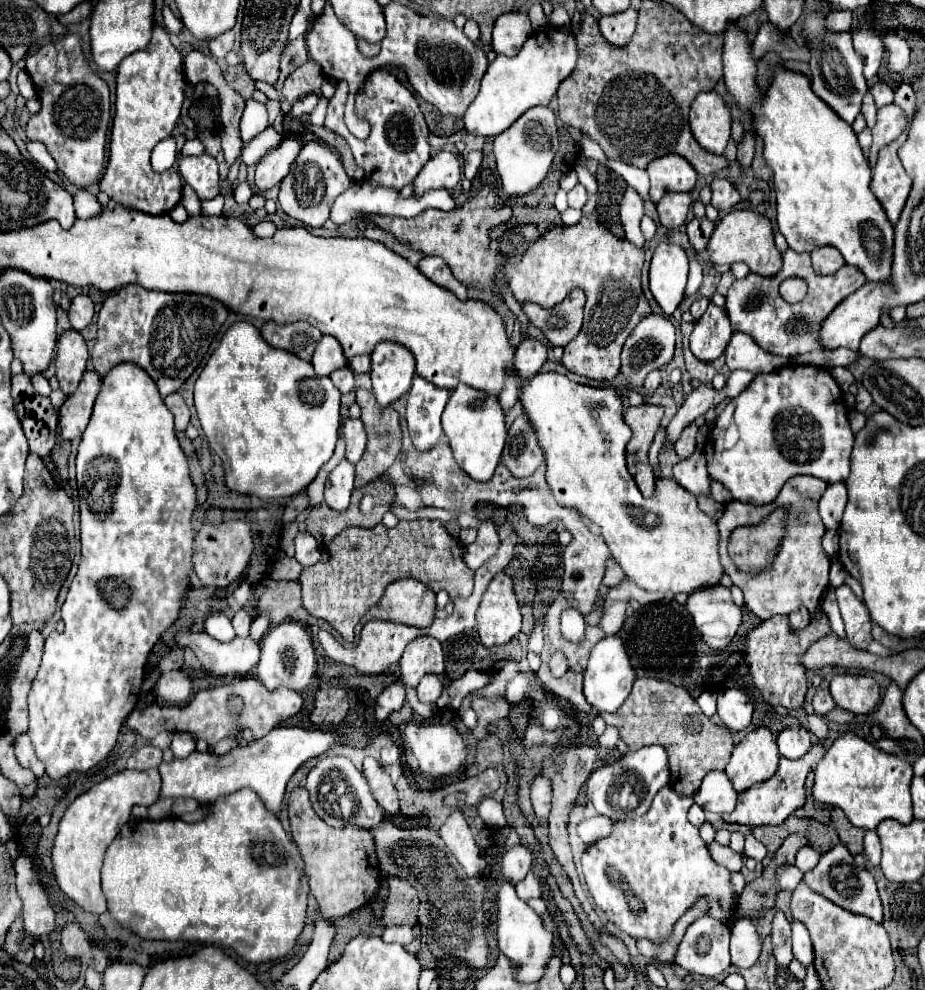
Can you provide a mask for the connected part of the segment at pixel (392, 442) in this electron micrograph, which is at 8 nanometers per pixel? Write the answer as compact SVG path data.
M356 389L356 403L360 405L362 409L362 423L364 423L364 429L366 429L366 435L368 435L368 443L366 443L366 451L364 451L364 457L356 463L356 489L368 485L370 481L382 477L388 467L394 463L398 451L400 451L400 437L402 437L402 431L400 431L400 421L398 421L398 413L392 409L392 407L380 407L372 395L372 391L368 389Z

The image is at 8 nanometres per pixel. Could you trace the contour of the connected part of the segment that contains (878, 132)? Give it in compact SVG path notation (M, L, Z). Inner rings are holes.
M886 105L882 109L878 109L878 121L872 129L872 135L874 135L874 141L872 141L872 147L870 147L870 155L868 155L868 161L870 165L876 163L876 157L878 157L878 151L892 143L902 131L906 129L906 113L898 107L898 105Z

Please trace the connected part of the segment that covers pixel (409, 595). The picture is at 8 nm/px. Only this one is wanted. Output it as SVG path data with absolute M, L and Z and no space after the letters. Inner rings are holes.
M398 579L368 611L364 623L370 619L380 619L412 627L428 627L432 625L434 617L436 593L416 579Z

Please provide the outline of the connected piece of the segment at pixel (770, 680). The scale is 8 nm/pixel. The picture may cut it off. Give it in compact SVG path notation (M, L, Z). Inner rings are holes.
M814 613L808 627L802 631L790 629L786 615L774 615L772 619L762 621L758 627L754 627L746 639L744 639L744 661L748 667L748 673L754 681L754 687L762 693L764 701L772 707L784 707L784 709L804 709L806 705L806 691L808 691L808 677L806 667L802 665L804 651L816 643L818 639L826 637L830 633L830 621L824 613Z

